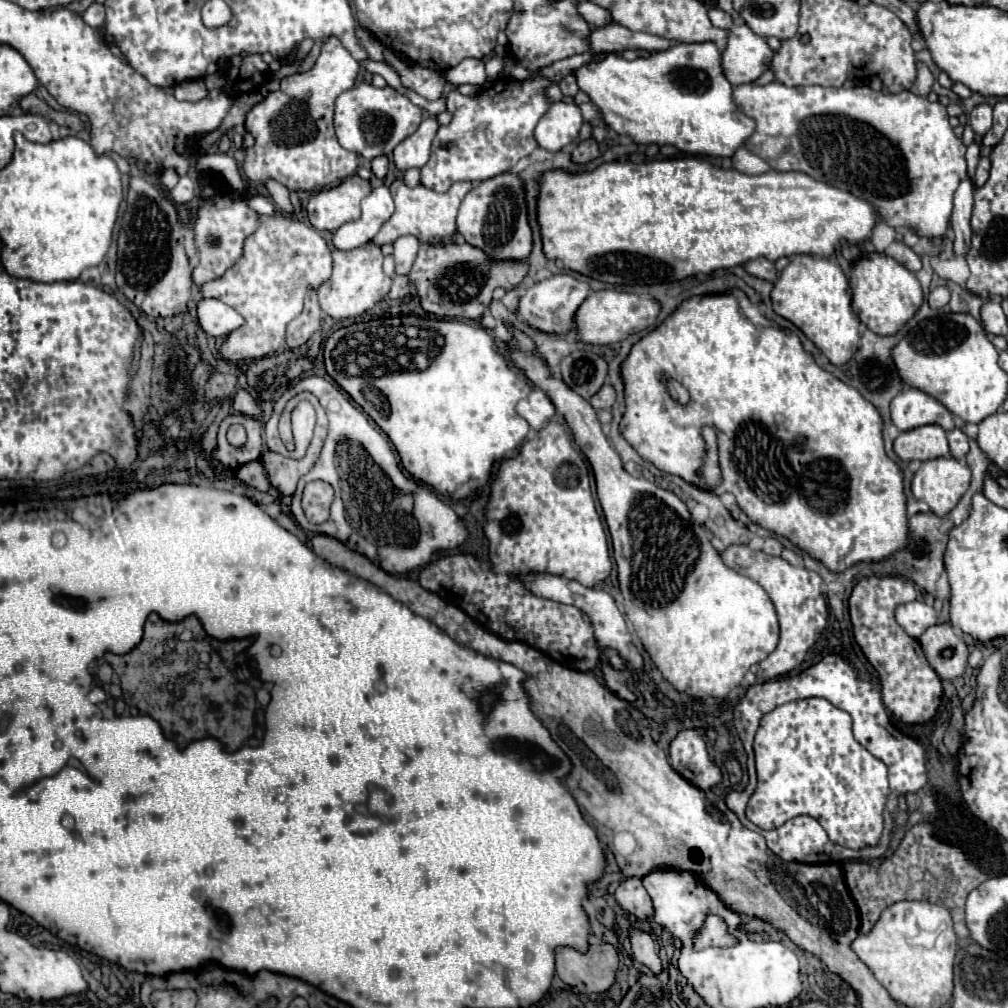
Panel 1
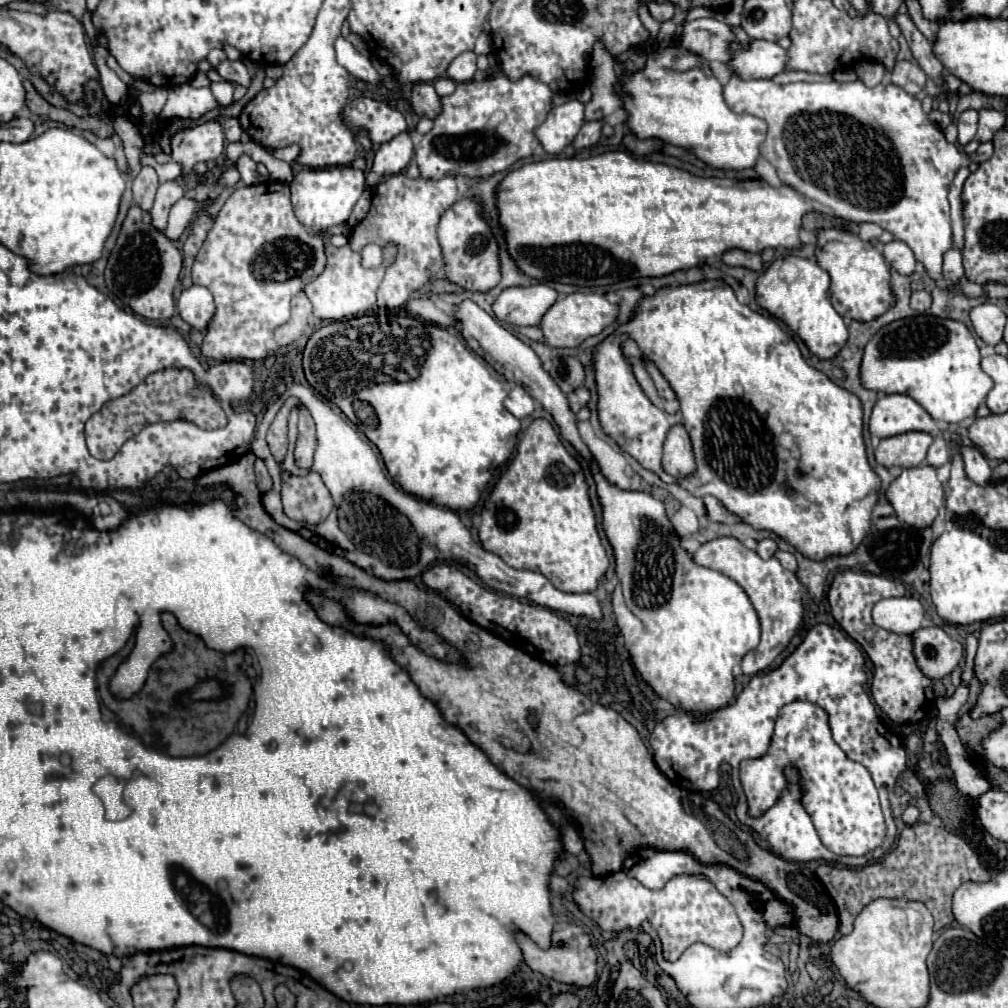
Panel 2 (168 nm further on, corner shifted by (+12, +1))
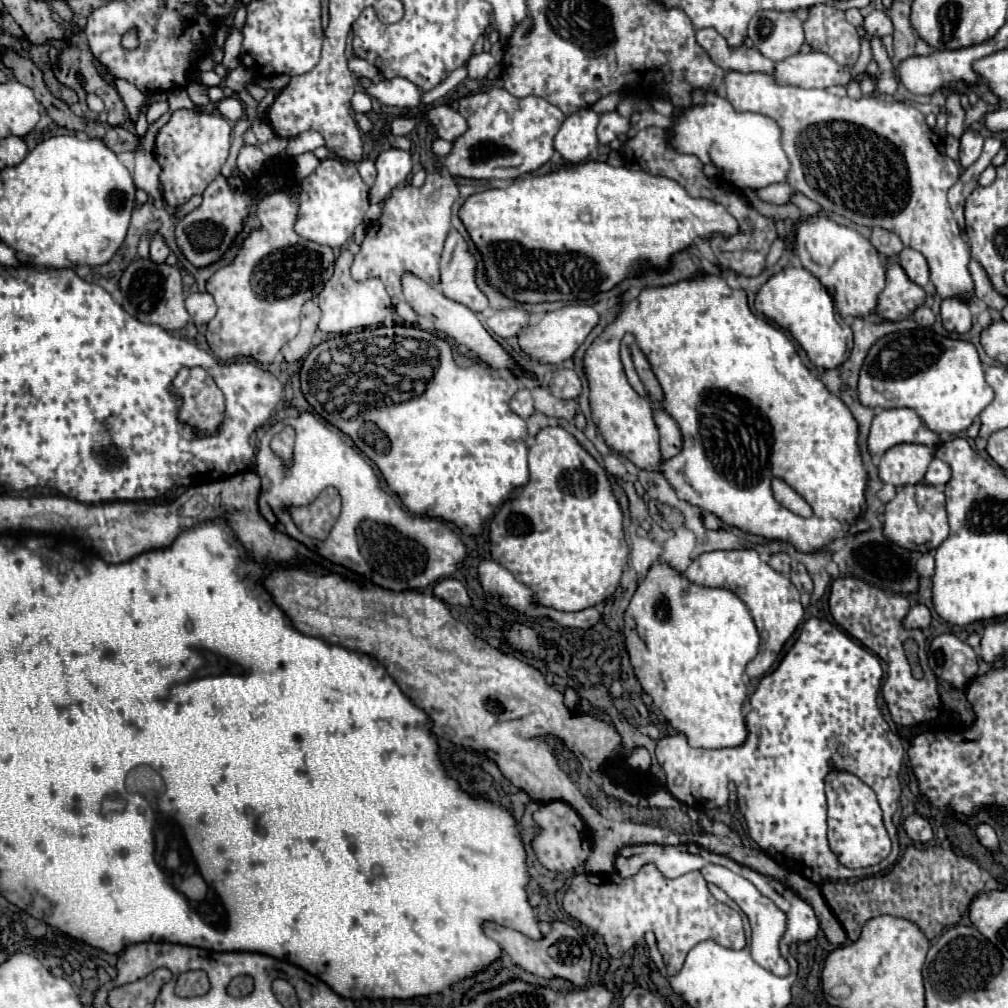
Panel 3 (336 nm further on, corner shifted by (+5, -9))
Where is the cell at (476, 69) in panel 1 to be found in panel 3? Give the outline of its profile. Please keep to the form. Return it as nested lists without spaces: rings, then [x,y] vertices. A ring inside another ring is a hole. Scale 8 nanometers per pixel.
[[[481,52],[481,54],[477,54],[477,56],[473,56],[473,58],[469,60],[469,66],[467,66],[469,78],[485,80],[487,72],[489,72],[493,66],[497,66],[497,60],[495,60],[489,52]]]

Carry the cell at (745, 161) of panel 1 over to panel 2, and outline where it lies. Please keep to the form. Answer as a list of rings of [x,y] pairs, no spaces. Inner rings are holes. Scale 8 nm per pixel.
[[[760,158],[760,160],[756,162],[754,170],[756,170],[756,174],[758,174],[758,176],[760,176],[764,182],[768,182],[770,186],[780,186],[780,184],[782,184],[782,182],[780,182],[780,178],[776,176],[774,166],[772,166],[770,162],[766,162],[764,158]]]

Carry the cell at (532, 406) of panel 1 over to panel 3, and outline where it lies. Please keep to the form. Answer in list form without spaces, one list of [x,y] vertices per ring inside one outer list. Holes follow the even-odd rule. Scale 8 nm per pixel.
[[[521,388],[515,392],[515,396],[511,398],[511,410],[515,414],[519,414],[521,418],[529,418],[535,412],[533,398],[531,398],[531,392],[527,388]]]

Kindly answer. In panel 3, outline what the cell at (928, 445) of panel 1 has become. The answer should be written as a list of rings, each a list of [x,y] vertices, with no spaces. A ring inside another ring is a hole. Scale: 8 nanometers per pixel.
[[[897,444],[881,456],[879,478],[893,486],[919,484],[933,456],[935,448],[923,444]]]

